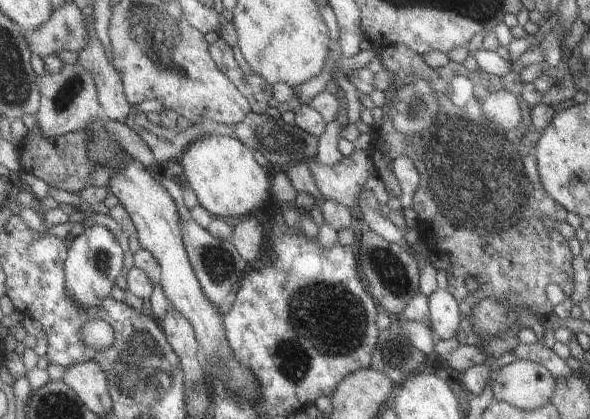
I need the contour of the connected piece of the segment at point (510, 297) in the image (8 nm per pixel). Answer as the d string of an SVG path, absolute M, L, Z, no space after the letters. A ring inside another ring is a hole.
M389 45L388 47L382 48L382 50L383 52L379 61L383 65L383 68L391 71L394 74L394 84L396 88L401 88L401 86L403 85L410 85L412 83L412 80L418 81L419 79L425 79L430 83L430 85L433 87L433 90L436 92L440 109L438 110L439 114L436 118L436 121L433 122L433 124L427 130L424 130L419 138L409 138L407 135L395 131L392 128L393 121L391 120L391 117L389 115L385 116L385 120L383 120L381 128L379 127L373 130L372 142L370 145L370 150L372 150L373 152L377 152L377 154L375 154L375 166L377 174L380 178L384 178L386 180L387 192L389 193L389 195L391 197L394 196L399 198L401 188L399 187L399 181L396 179L396 176L392 171L391 164L397 157L403 155L411 156L411 158L413 158L413 160L415 161L416 167L418 168L420 174L420 185L419 188L415 191L414 199L412 200L412 208L415 210L415 212L417 212L417 229L420 232L420 240L423 242L423 244L427 246L427 248L430 250L430 253L437 251L444 252L450 258L451 267L447 270L448 287L446 289L459 301L461 315L460 327L458 333L456 334L456 339L461 345L473 345L479 347L481 349L481 352L484 352L489 356L489 358L499 358L501 354L509 352L518 343L518 340L516 336L510 336L505 331L502 331L501 334L491 338L482 337L473 328L471 322L471 313L473 307L478 302L481 302L485 297L494 298L497 302L503 304L505 310L509 310L509 316L511 316L511 318L516 318L516 311L518 309L529 309L531 311L531 314L534 317L537 317L537 322L539 322L539 316L543 316L544 314L553 312L553 306L551 305L551 303L549 303L547 297L545 297L545 286L547 286L547 284L557 284L567 297L570 296L570 292L572 291L572 270L570 267L570 262L574 256L569 251L569 247L567 247L566 238L563 238L558 233L558 230L546 227L541 220L542 217L547 217L557 222L565 221L567 212L565 209L561 208L549 194L545 194L546 190L540 182L539 172L537 172L536 166L536 157L532 148L537 142L537 139L540 137L541 131L532 126L532 106L527 104L527 102L525 102L525 100L521 98L521 95L519 94L519 92L521 92L521 79L519 78L519 75L514 71L508 72L502 77L498 77L494 74L485 72L480 68L478 68L477 70L468 71L462 63L456 63L455 61L451 60L449 60L447 65L438 68L432 68L431 66L427 65L427 62L425 62L425 58L423 58L423 55L417 54L417 52L411 50L411 48L406 47L405 45ZM495 91L509 91L517 97L517 100L520 104L521 118L515 128L509 130L495 128L495 126L491 126L491 122L488 122L488 120L484 117L484 114L482 113L482 102L484 101L485 97L488 97ZM469 276L474 276L479 282L479 286L474 292L469 292L469 288L467 288L467 284L465 284Z

